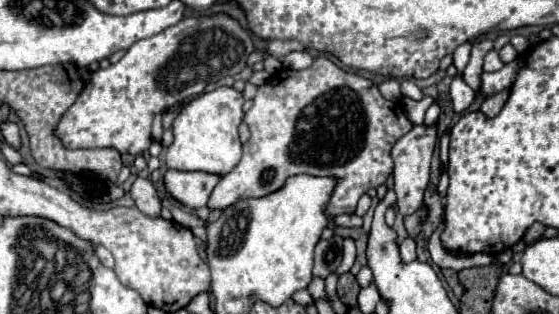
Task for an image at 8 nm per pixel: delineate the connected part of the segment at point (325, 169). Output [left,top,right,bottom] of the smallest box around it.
[207,56,413,214]

